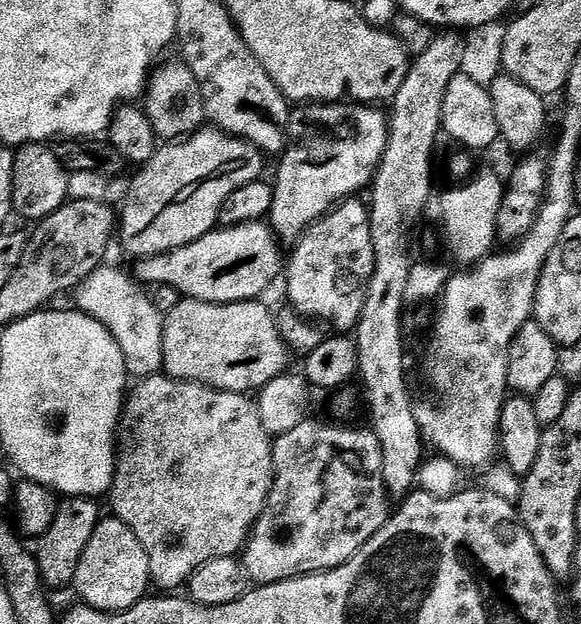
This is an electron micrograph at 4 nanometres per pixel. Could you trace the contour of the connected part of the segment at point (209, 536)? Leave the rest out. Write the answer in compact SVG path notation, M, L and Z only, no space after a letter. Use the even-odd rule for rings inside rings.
M157 374L139 381L140 384L131 389L126 400L126 410L120 414L118 429L118 451L116 454L116 477L112 480L111 510L114 516L125 523L134 532L138 542L142 544L149 559L151 583L160 590L180 590L192 579L192 575L206 562L217 560L223 556L235 557L248 542L256 519L264 513L268 504L268 495L272 492L272 446L273 437L259 416L257 405L243 392L223 392L210 388L207 384L194 384L191 380L173 380L167 374Z

